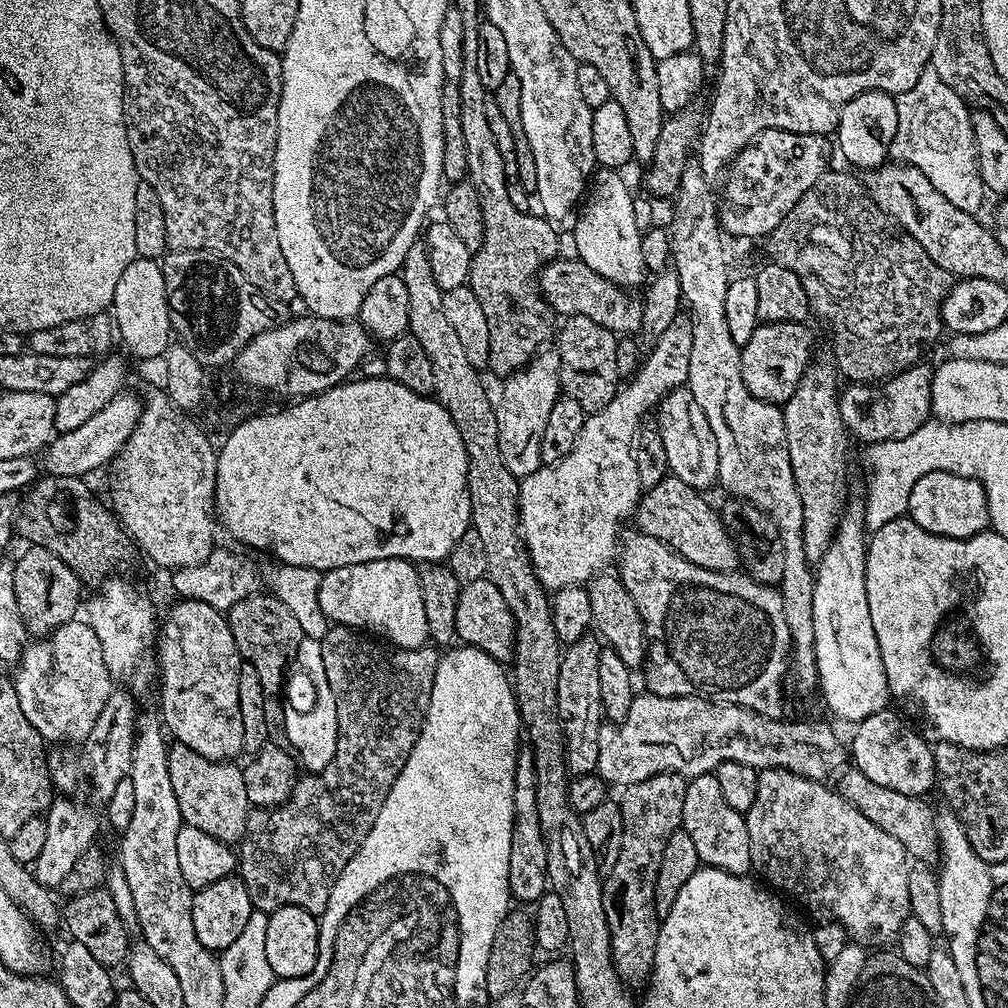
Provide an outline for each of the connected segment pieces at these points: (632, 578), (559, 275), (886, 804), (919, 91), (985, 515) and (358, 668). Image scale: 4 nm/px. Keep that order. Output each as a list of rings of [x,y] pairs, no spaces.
[[[632,530],[628,537],[623,537],[622,546],[619,549],[620,569],[618,575],[620,581],[626,586],[626,590],[630,594],[630,598],[634,598],[634,606],[638,606],[638,614],[642,618],[642,622],[646,622],[646,618],[658,618],[660,616],[660,602],[666,602],[672,588],[682,582],[682,580],[700,580],[700,582],[708,582],[708,584],[722,584],[722,588],[730,588],[758,604],[762,604],[764,608],[776,608],[776,599],[780,597],[779,591],[775,587],[760,584],[757,580],[752,580],[747,574],[735,572],[715,572],[714,570],[706,570],[702,566],[694,566],[694,562],[690,562],[685,556],[680,556],[669,545],[663,544],[658,538],[650,538],[646,533],[639,530]]]
[[[558,258],[557,266],[545,271],[544,296],[542,300],[552,308],[553,313],[561,317],[585,316],[590,322],[598,322],[606,330],[617,334],[632,334],[642,324],[642,312],[636,304],[627,296],[619,284],[606,279],[602,274],[595,273],[590,266],[586,265],[579,258]]]
[[[862,774],[845,778],[841,791],[856,808],[860,808],[875,824],[881,824],[888,834],[894,834],[902,842],[909,857],[915,858],[927,866],[939,865],[942,860],[938,847],[942,838],[942,828],[936,825],[936,812],[927,803],[927,799],[918,796],[898,794],[898,790],[886,790],[870,782]]]
[[[931,66],[925,68],[910,90],[896,96],[898,130],[894,134],[891,155],[901,161],[915,152],[961,152],[964,160],[976,156],[972,117],[963,98],[951,84],[942,82]]]
[[[931,472],[914,482],[907,515],[915,524],[922,526],[922,530],[965,540],[989,527],[988,493],[983,483],[971,476],[960,476],[956,472]]]
[[[333,623],[331,627],[322,636],[320,649],[322,666],[326,666],[326,678],[337,702],[336,753],[340,756],[340,768],[344,768],[344,772],[356,772],[356,804],[360,804],[360,816],[368,820],[372,812],[382,810],[402,766],[406,766],[410,758],[410,750],[414,750],[424,724],[440,656],[432,646],[399,648],[397,644],[381,642],[375,635],[346,624]]]

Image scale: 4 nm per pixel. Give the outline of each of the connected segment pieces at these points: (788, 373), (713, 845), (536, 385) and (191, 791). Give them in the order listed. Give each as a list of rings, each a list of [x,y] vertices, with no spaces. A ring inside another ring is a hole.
[[[762,322],[754,328],[751,336],[741,347],[740,365],[742,366],[742,378],[746,388],[756,398],[762,401],[784,404],[794,395],[794,392],[802,378],[802,373],[810,364],[810,334],[805,323],[770,323]]]
[[[714,774],[696,776],[688,780],[686,798],[682,802],[682,831],[690,834],[693,839],[701,865],[729,872],[731,876],[748,876],[753,871],[750,834],[745,813],[734,810],[734,806],[729,806],[726,798],[722,798],[722,789],[718,787],[718,778]]]
[[[541,347],[523,367],[517,368],[511,377],[503,381],[500,401],[495,401],[498,422],[498,442],[508,469],[517,478],[534,475],[542,467],[542,430],[554,402],[562,395],[560,387],[560,349]]]
[[[179,742],[171,747],[168,754],[170,782],[178,798],[181,821],[229,846],[239,845],[243,840],[250,807],[246,798],[244,773],[239,767],[235,768],[236,766],[232,762],[208,760]]]

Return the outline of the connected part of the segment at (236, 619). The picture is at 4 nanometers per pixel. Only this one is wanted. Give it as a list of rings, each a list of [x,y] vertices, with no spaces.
[[[255,594],[233,599],[232,609],[227,609],[226,619],[230,626],[230,634],[234,634],[234,642],[237,650],[240,651],[241,657],[247,663],[252,664],[254,670],[258,670],[258,678],[262,678],[262,686],[264,687],[264,724],[268,727],[268,740],[280,742],[285,739],[284,708],[282,703],[280,704],[280,691],[284,688],[284,667],[290,662],[293,663],[301,642],[306,639],[306,630],[300,625],[298,618],[294,618],[294,614],[284,605],[284,601],[279,595],[264,595]]]

